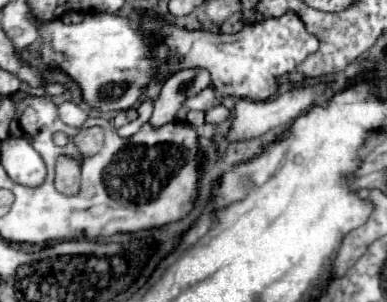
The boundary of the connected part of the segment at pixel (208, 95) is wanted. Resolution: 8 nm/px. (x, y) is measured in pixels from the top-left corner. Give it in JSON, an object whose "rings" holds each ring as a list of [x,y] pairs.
{"rings":[[[211,87],[207,91],[201,91],[195,99],[187,99],[187,103],[183,103],[183,107],[179,109],[179,115],[177,119],[179,121],[185,121],[185,115],[187,111],[193,111],[193,109],[199,109],[199,111],[207,111],[213,107],[213,91]]]}

